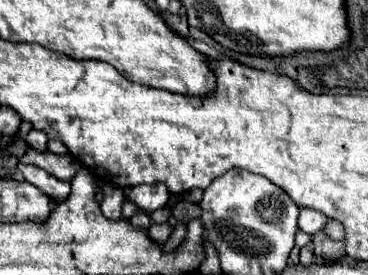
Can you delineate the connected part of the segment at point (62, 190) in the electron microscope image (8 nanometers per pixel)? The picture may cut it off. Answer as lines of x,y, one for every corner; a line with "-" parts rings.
18,165
18,171
24,175
24,179
32,185
36,185
40,191
44,191
48,197
62,201
70,195
70,183
66,181
58,181
56,177
52,177
48,171
36,167
36,165

